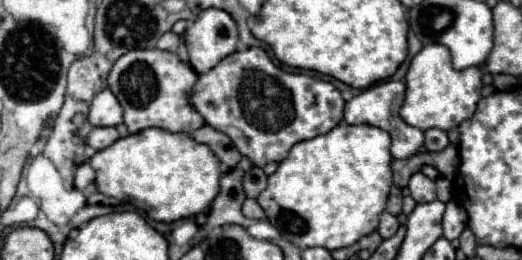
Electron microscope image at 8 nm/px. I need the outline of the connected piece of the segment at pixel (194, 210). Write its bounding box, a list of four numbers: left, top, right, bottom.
[89,127,219,223]

